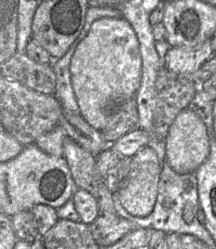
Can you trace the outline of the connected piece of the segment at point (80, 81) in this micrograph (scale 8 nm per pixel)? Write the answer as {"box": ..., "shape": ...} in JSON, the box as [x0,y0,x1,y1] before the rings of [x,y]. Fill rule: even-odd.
{"box":[70,18,140,130],"shape":[[[124,18],[95,20],[71,57],[70,76],[80,115],[94,129],[103,130],[111,108],[135,96],[140,86],[139,44],[130,23]]]}

